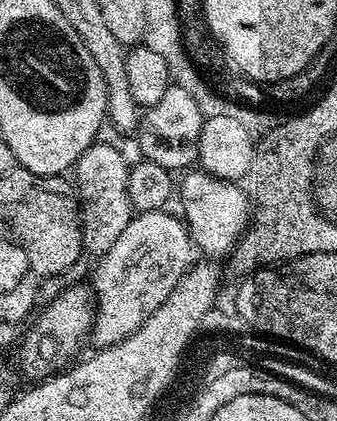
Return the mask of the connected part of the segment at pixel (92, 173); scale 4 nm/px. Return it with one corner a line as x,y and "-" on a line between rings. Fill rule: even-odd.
102,143
90,145
73,167
73,184
77,190
83,223
83,247
88,254
107,253
131,221
133,208
127,186
128,170
129,161
113,146

